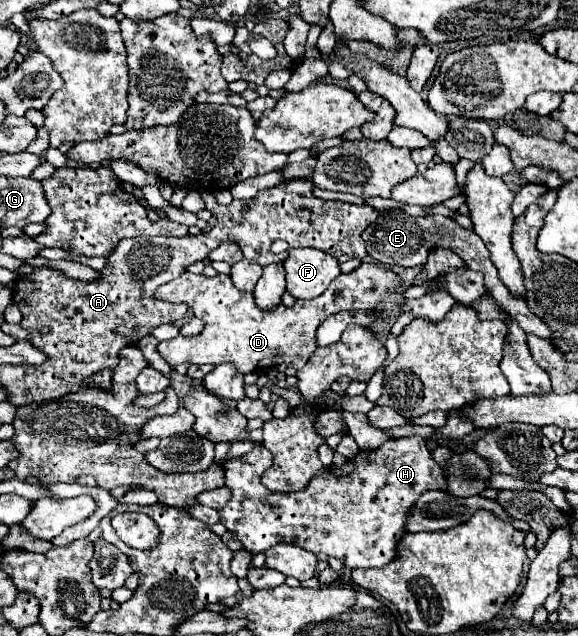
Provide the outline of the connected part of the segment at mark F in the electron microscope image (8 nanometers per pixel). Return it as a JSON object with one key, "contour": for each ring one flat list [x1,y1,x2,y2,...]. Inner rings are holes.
{"contour":[[315,248,289,250,289,258,283,266,287,292,297,300,317,298,327,290,331,280,341,274,339,262]]}

